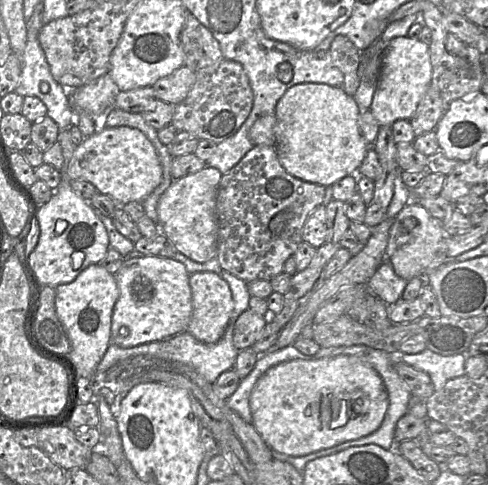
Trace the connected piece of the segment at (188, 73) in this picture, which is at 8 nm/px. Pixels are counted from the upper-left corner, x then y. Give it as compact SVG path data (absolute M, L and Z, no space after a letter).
M183 65L170 75L157 80L151 87L158 100L176 105L189 94L196 80L196 73Z

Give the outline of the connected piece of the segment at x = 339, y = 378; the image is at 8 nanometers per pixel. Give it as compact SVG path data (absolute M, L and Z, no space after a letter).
M293 346L279 349L279 361L284 361L261 377L250 397L252 424L272 451L305 456L367 436L381 426L389 404L388 394L372 367L347 355L285 360L285 353Z

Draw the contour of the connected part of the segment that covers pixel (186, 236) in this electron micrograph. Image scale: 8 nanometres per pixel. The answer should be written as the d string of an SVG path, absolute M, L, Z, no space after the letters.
M214 167L176 179L158 203L158 223L176 249L198 263L217 258L216 194L223 174Z

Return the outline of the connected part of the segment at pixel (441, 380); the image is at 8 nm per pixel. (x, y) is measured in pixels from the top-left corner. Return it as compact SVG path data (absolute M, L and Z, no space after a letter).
M426 348L420 353L401 354L401 361L425 372L430 377L435 392L448 381L465 375L466 358L460 354L443 356Z

